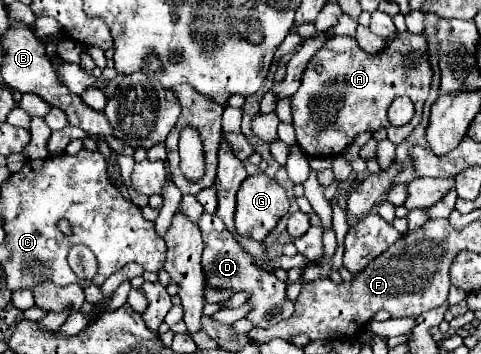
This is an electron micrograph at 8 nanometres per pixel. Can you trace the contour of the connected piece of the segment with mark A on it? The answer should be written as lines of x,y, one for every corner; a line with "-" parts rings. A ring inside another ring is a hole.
421,33
397,35
381,55
367,55
351,37
329,37
307,63
301,87
291,97
297,143
311,157
333,157
343,153
359,133
379,127
387,129
389,141
401,143
419,125
429,91
431,67
427,41
-
401,95
413,101
415,115
407,125
393,127
387,121
387,109

